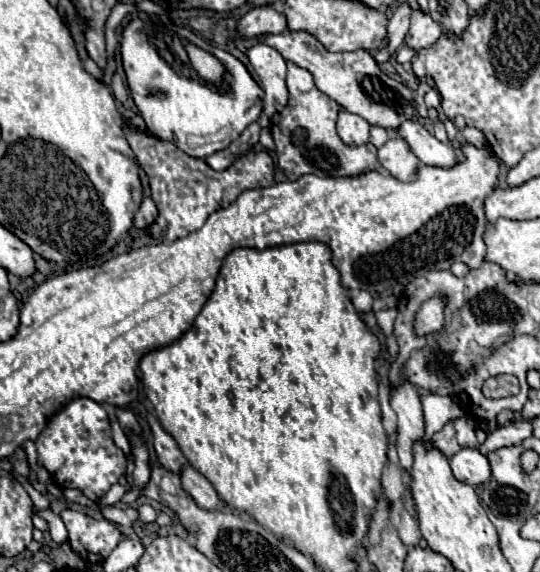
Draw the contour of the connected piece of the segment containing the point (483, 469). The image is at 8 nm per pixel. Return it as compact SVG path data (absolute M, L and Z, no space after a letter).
M462 448L458 454L452 456L450 466L458 482L464 482L474 488L490 478L488 458L476 448Z

